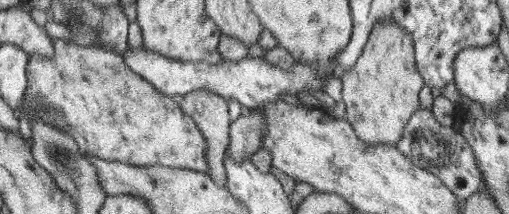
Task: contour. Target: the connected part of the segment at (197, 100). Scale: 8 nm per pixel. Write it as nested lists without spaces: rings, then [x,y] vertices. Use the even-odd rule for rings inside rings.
[[[195,89],[178,98],[181,108],[190,114],[207,139],[207,164],[210,176],[221,186],[227,185],[224,159],[229,145],[230,115],[228,101],[221,95]]]

